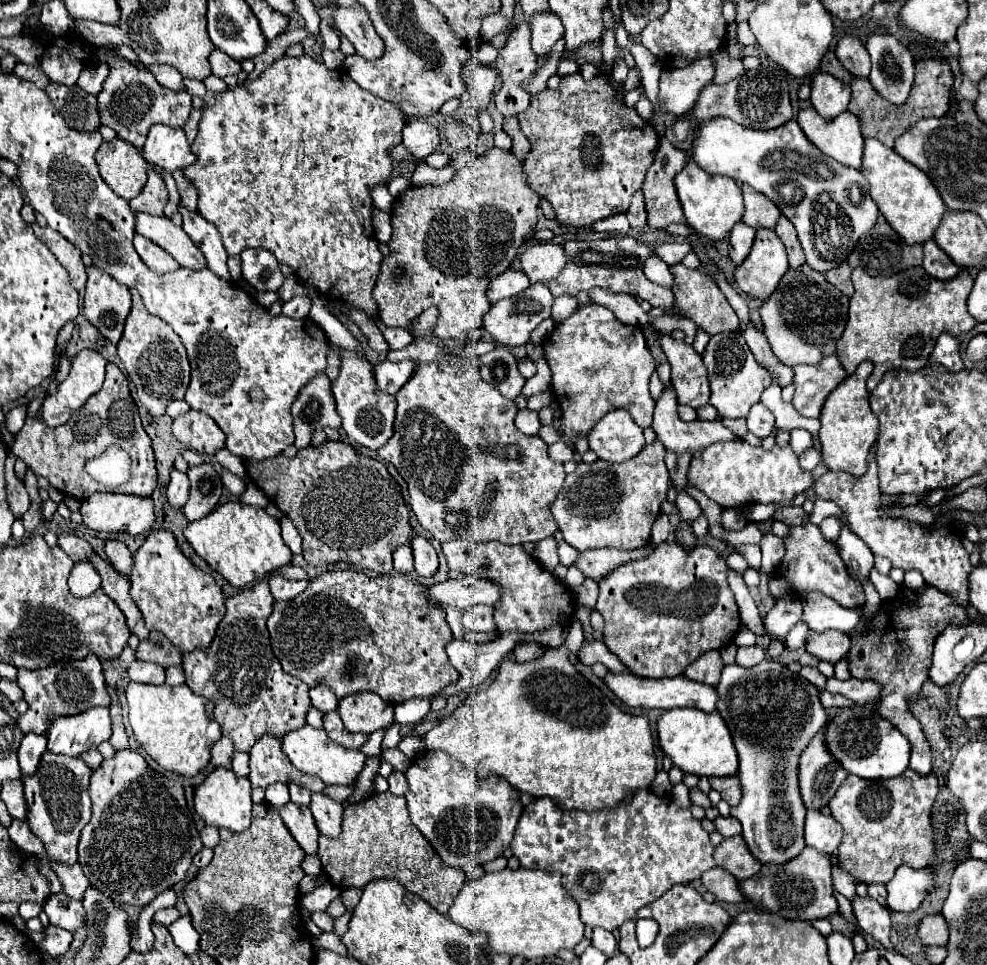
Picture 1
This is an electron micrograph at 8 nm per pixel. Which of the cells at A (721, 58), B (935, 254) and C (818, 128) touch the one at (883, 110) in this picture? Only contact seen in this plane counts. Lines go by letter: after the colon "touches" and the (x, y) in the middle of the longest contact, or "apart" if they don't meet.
A: apart
B: apart
C: touches (860, 122)

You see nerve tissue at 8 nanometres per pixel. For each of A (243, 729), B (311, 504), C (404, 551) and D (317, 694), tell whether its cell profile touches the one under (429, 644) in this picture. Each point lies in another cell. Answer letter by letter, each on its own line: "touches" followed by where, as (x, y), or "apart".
A: touches (274, 653)
B: touches (371, 574)
C: touches (401, 572)
D: touches (328, 688)

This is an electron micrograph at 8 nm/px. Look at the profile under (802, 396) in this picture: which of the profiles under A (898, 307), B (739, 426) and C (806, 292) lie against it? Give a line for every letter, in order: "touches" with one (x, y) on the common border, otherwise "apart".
A: touches (840, 364)
B: apart
C: touches (812, 364)

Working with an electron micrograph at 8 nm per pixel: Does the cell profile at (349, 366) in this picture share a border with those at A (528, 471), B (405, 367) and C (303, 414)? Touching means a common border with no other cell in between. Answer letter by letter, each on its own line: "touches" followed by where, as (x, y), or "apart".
A: touches (392, 425)
B: touches (376, 385)
C: touches (336, 404)

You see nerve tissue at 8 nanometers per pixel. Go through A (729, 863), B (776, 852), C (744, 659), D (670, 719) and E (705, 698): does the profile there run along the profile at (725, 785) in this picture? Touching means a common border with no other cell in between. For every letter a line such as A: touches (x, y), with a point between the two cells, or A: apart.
A: apart
B: touches (741, 791)
C: apart
D: touches (721, 776)
E: apart

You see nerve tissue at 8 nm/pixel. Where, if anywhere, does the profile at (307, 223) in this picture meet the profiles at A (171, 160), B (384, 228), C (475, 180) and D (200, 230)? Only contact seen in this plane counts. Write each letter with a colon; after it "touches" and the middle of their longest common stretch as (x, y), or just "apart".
A: touches (193, 155)
B: touches (374, 228)
C: touches (374, 287)
D: touches (216, 230)

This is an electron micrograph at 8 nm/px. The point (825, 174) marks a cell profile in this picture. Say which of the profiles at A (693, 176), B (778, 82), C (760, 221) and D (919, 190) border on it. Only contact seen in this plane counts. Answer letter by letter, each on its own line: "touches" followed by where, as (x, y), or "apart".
A: touches (714, 174)
B: touches (739, 124)
C: touches (763, 194)
D: touches (869, 192)

